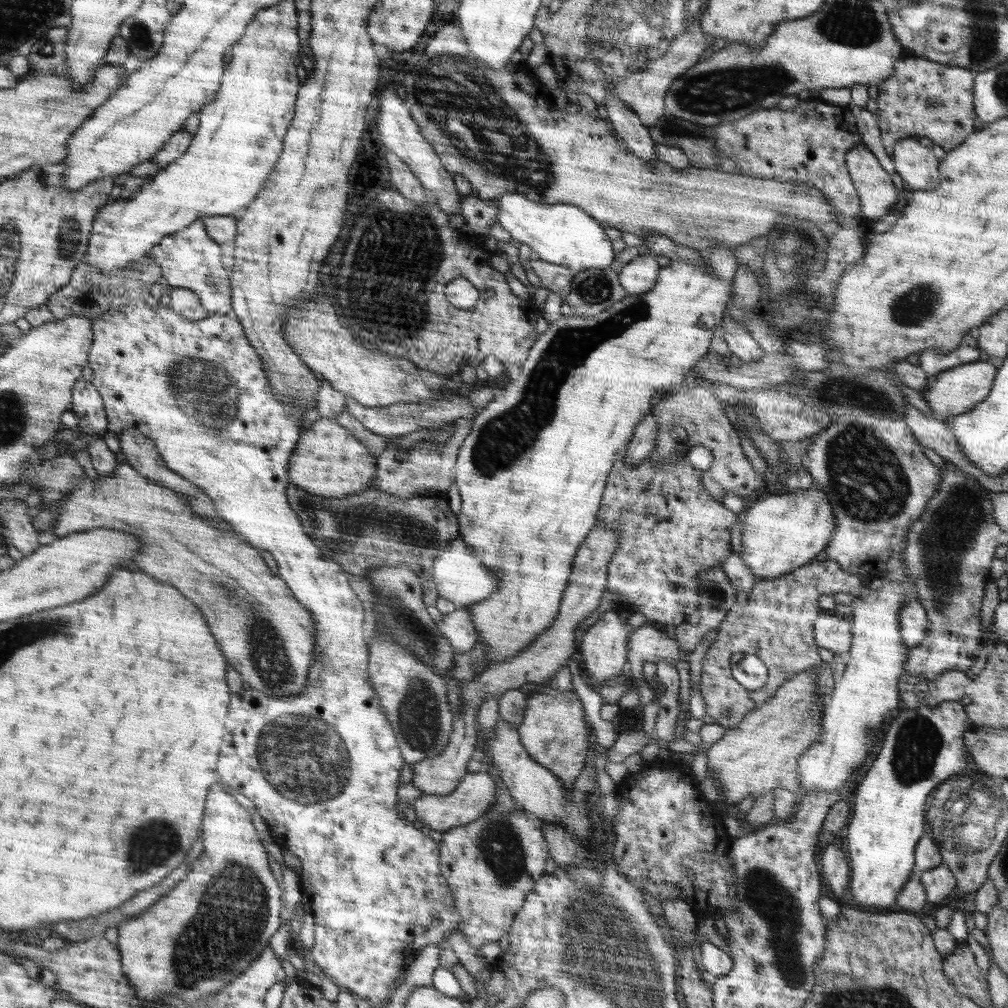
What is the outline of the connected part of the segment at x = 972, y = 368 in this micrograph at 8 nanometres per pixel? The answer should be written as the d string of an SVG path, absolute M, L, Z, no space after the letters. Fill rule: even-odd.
M987 360L974 361L939 372L929 380L930 383L923 390L924 400L934 416L941 421L946 421L947 418L972 410L976 404L982 402L990 392L996 373L996 366Z

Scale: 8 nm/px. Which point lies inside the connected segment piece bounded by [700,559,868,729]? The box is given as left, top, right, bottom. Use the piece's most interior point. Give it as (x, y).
(776, 624)

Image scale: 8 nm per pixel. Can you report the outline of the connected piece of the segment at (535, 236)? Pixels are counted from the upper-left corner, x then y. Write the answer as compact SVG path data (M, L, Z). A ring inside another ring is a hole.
M516 193L494 200L498 206L497 222L512 236L512 239L528 244L535 257L552 264L567 266L574 273L588 268L606 268L612 264L612 242L600 228L595 217L582 208L567 203L538 204L527 196Z

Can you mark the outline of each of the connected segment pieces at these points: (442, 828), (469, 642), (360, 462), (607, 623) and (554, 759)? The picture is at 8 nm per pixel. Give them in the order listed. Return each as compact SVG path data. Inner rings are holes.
M482 769L475 773L466 773L466 776L458 783L458 786L445 795L422 794L416 799L413 808L416 812L417 820L423 826L445 833L476 821L495 804L495 800L497 800L496 780L486 772L486 769Z
M458 607L457 610L442 616L437 621L437 627L449 640L451 647L460 653L470 650L479 640L476 627L470 620L470 612L465 608Z
M326 417L318 418L305 429L293 458L289 460L292 485L330 498L360 494L370 489L376 474L376 458L367 445L339 421Z
M617 610L606 612L598 621L585 632L579 634L578 649L584 657L587 685L591 690L598 690L604 686L611 676L618 676L626 672L628 666L629 636L633 627L625 620L621 620Z
M545 686L541 692L530 694L525 706L524 718L517 727L523 739L524 748L544 768L550 769L558 776L567 788L569 796L573 796L576 791L575 780L579 778L580 772L583 772L582 766L590 746L590 730L586 728L584 710L574 690L559 692Z

